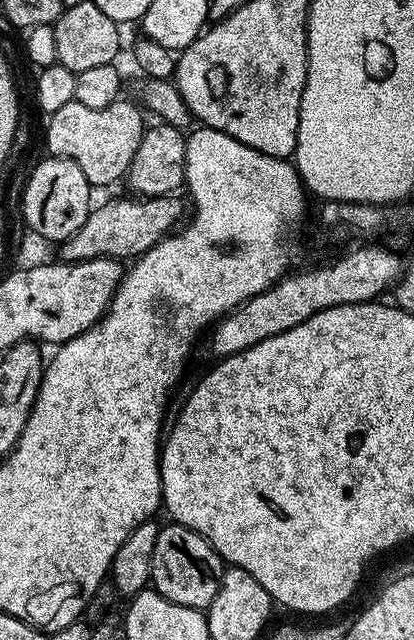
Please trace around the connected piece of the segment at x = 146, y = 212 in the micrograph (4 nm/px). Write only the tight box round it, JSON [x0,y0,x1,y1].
[58,194,184,262]

